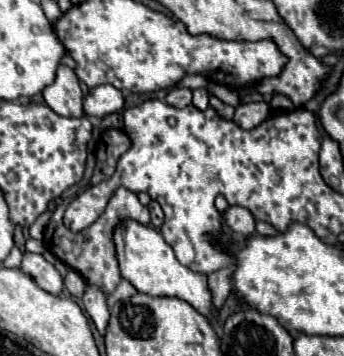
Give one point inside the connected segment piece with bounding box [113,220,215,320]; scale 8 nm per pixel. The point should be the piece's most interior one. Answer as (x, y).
(145, 259)

